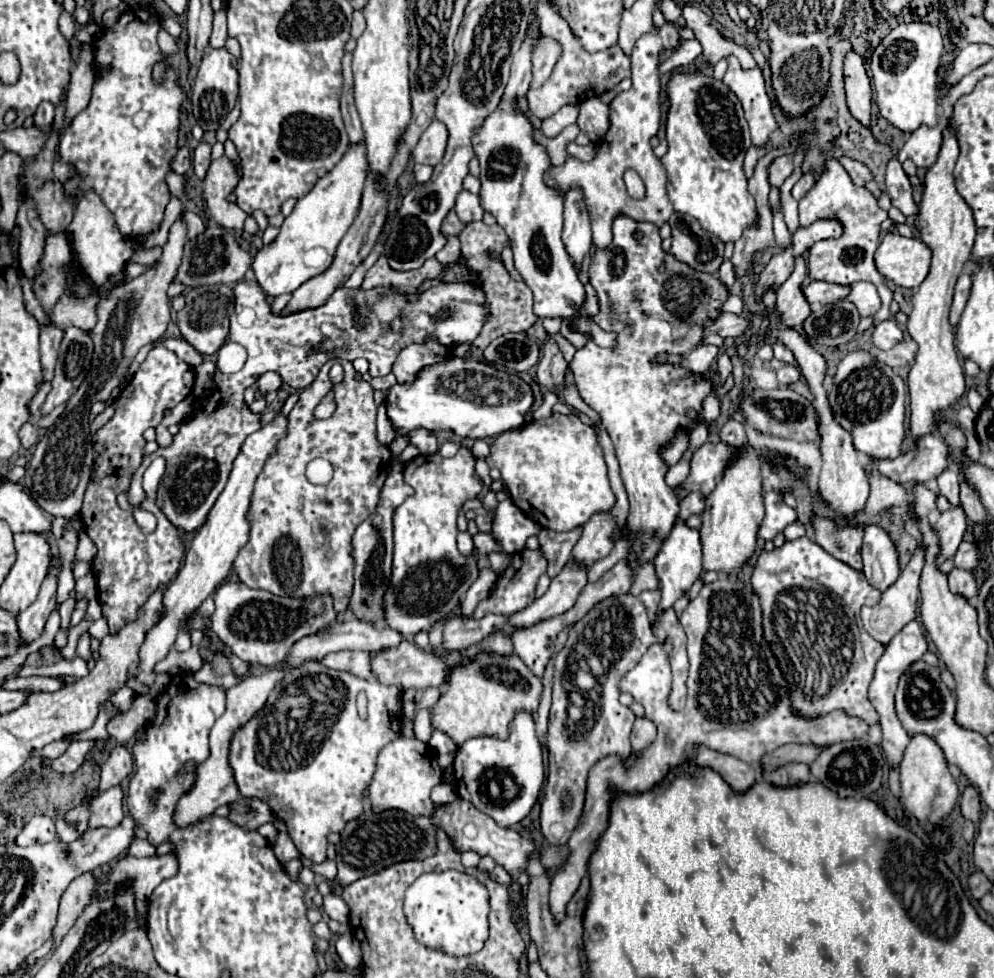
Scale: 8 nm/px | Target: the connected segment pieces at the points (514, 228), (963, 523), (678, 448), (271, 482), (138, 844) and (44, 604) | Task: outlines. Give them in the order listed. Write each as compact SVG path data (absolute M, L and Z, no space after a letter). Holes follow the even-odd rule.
M501 100L475 130L473 148L481 166L479 204L507 232L515 256L515 268L535 296L535 314L539 318L569 320L577 324L573 330L591 332L595 344L615 346L613 332L603 332L597 324L579 314L585 290L561 240L565 198L559 188L551 188L545 182L545 172L551 168L551 160L547 148L535 140L535 126L529 120L529 114L517 108L517 100Z
M951 506L949 510L941 512L941 516L935 522L935 532L939 534L939 546L941 552L937 556L937 564L941 564L943 560L947 560L949 556L953 556L963 540L963 534L967 530L967 516L965 510L961 506Z
M677 432L677 440L661 452L663 460L667 462L667 466L673 466L679 462L679 458L683 456L683 452L687 450L687 444L689 444L689 434L687 432Z
M329 360L319 370L317 380L299 394L299 402L289 414L287 434L277 442L273 456L267 458L261 474L255 480L255 490L251 506L247 512L249 520L249 542L239 550L233 570L239 580L249 588L267 590L275 596L315 600L317 596L329 594L333 598L333 608L337 612L335 622L343 622L347 614L347 602L353 588L353 558L351 558L351 536L367 516L377 508L381 484L387 478L387 468L391 466L389 448L377 444L375 436L375 404L373 388L365 380L355 380L355 368L347 360ZM339 362L345 370L343 382L333 384L329 378L329 368ZM329 392L335 394L335 412L327 420L315 418L317 400L323 400ZM313 458L325 458L333 464L333 480L325 486L315 486L305 476L305 466Z
M135 838L133 844L129 846L129 856L135 856L135 858L143 858L143 856L153 856L155 854L155 846L149 844L147 840L139 840Z
M55 556L55 562L49 566L47 570L47 576L41 584L41 590L39 590L39 596L37 600L25 610L19 614L19 630L25 638L25 644L33 642L35 638L41 636L43 632L43 626L49 618L49 614L53 612L57 600L55 600L55 590L57 590L57 578L59 578L59 572L61 572L61 566L63 566L63 560L61 556Z

